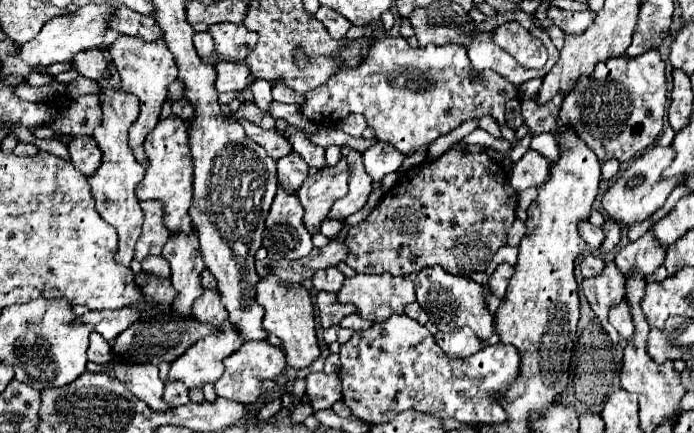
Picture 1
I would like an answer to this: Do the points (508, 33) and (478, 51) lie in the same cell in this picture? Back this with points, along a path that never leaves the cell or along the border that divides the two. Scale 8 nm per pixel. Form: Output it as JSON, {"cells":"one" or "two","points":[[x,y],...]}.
{"cells":"two","points":[[488,34],[489,40],[492,40],[493,44],[507,51],[520,65],[528,69],[544,68]]}

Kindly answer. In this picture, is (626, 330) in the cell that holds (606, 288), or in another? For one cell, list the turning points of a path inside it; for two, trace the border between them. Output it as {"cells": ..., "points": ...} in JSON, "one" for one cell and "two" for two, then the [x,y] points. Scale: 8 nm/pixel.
{"cells":"two","points":[[621,341],[618,331],[609,322],[609,312],[625,300]]}

